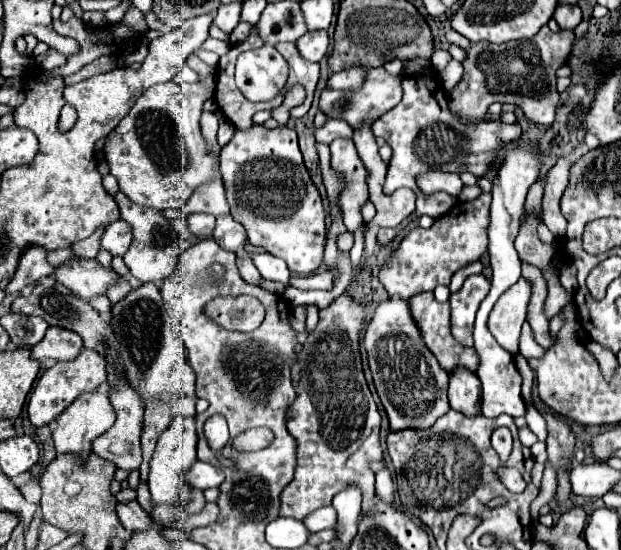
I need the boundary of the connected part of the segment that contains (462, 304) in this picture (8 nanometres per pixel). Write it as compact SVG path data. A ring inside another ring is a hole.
M478 274L478 276L466 278L464 286L458 292L450 294L452 334L464 346L472 346L474 316L480 302L486 298L488 290L490 290L490 282L482 274Z

